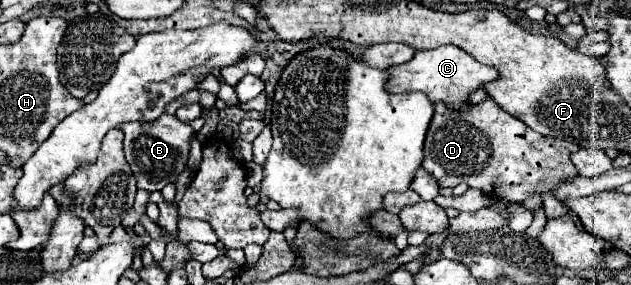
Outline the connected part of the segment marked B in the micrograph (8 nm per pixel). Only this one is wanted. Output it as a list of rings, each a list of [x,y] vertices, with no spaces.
[[[163,114],[155,122],[127,122],[119,128],[125,134],[125,140],[123,140],[125,160],[131,164],[131,170],[137,176],[137,186],[139,188],[143,188],[147,192],[161,190],[167,184],[175,182],[179,172],[185,170],[191,140],[195,136],[195,130],[189,124],[179,122],[171,114]]]

